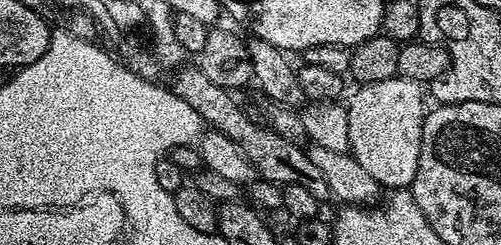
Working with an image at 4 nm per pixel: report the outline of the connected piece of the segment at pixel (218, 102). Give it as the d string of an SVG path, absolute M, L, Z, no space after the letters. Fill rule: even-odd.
M179 68L173 74L173 77L175 76L172 82L174 94L184 99L184 103L188 103L188 107L192 107L194 114L202 118L213 132L228 135L232 143L237 143L244 151L244 155L248 155L248 159L254 164L261 180L273 181L274 184L281 187L288 185L304 187L312 195L316 195L320 203L331 200L328 183L324 183L324 175L320 175L320 170L316 168L316 163L312 163L309 152L305 148L301 149L300 146L293 145L288 138L281 137L280 134L273 133L270 129L265 129L265 124L258 124L250 119L247 110L241 109L234 102L235 94L229 89L212 83L212 79L208 79L208 75L204 75L202 69L186 68Z

